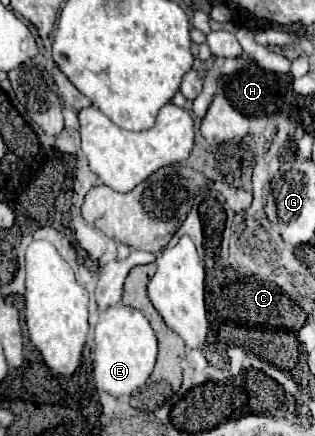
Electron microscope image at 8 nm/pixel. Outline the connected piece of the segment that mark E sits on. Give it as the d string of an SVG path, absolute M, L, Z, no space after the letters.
M127 305L105 309L95 325L95 343L93 379L99 391L123 397L145 385L157 359L157 337L153 335L153 327L145 315L141 315L141 311Z

